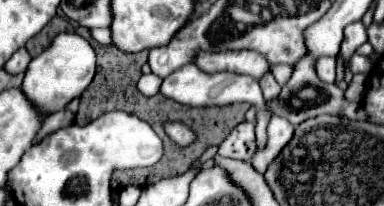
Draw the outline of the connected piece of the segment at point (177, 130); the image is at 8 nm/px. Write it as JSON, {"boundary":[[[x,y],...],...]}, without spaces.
{"boundary":[[[168,122],[168,124],[166,124],[166,134],[168,134],[178,146],[186,146],[186,144],[190,144],[190,142],[194,140],[192,130],[190,130],[188,126],[184,126],[184,124],[178,124],[178,122]]]}

